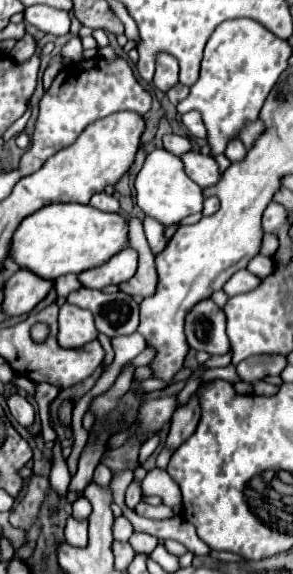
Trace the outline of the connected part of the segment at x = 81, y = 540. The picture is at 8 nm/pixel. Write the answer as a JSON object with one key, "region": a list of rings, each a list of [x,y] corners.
{"region":[[[69,516],[67,518],[67,524],[65,524],[65,540],[73,546],[87,546],[87,520],[79,520],[79,518],[73,518]]]}

